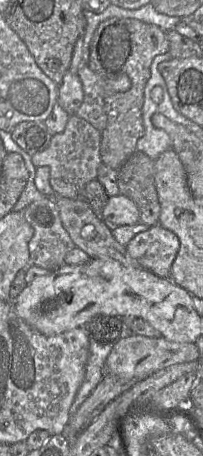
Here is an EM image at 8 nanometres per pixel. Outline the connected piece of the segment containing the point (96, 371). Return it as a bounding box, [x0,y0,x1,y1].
[70,337,114,416]

